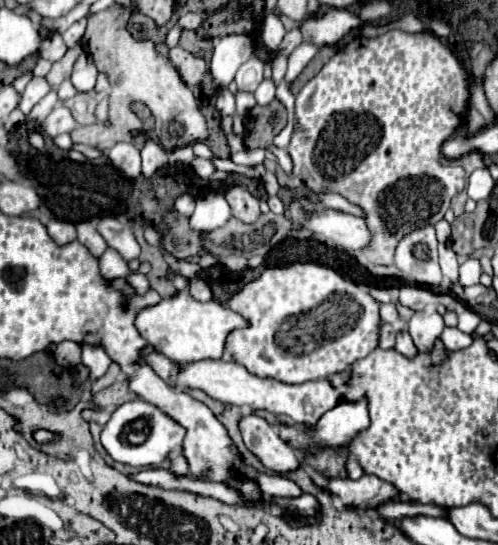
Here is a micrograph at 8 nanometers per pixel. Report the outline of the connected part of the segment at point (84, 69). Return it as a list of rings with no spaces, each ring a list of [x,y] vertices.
[[[81,52],[79,60],[75,62],[75,70],[73,70],[73,74],[71,74],[73,86],[75,86],[79,92],[91,94],[93,88],[95,88],[95,82],[97,82],[97,74],[99,74],[99,72],[97,72],[97,68],[95,68],[91,56],[85,54],[85,52]]]

